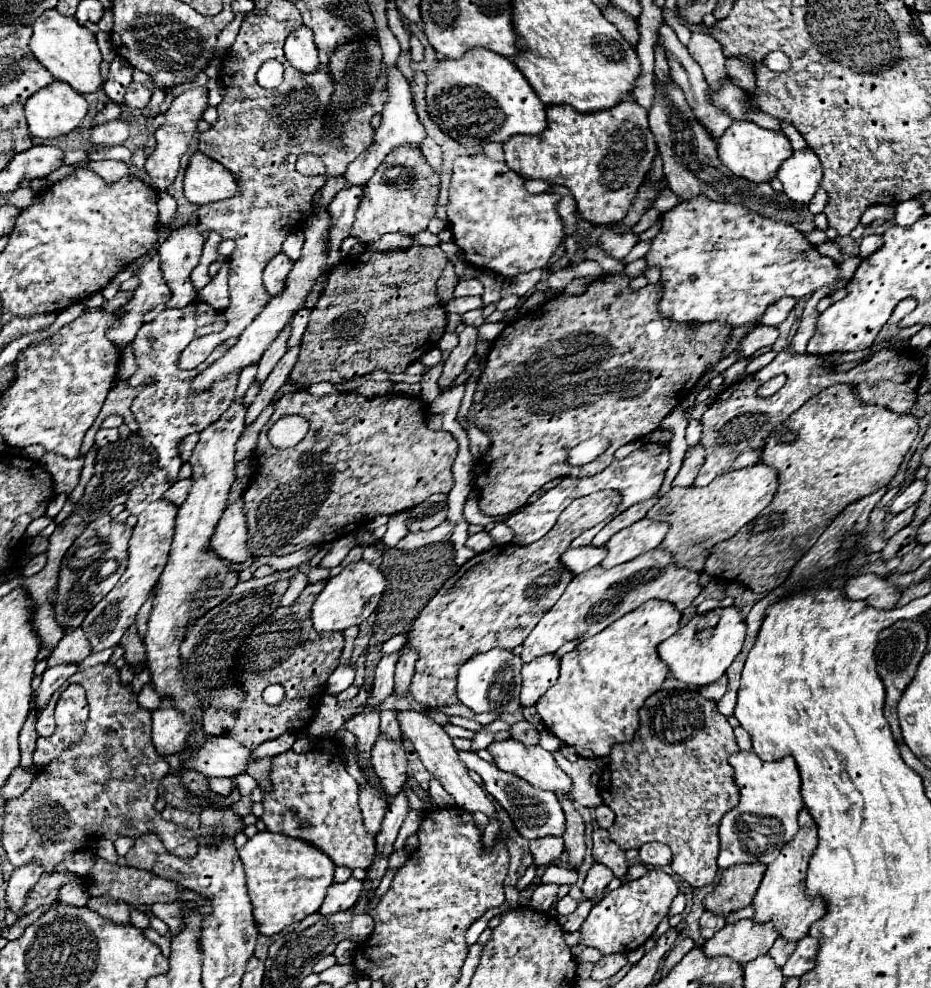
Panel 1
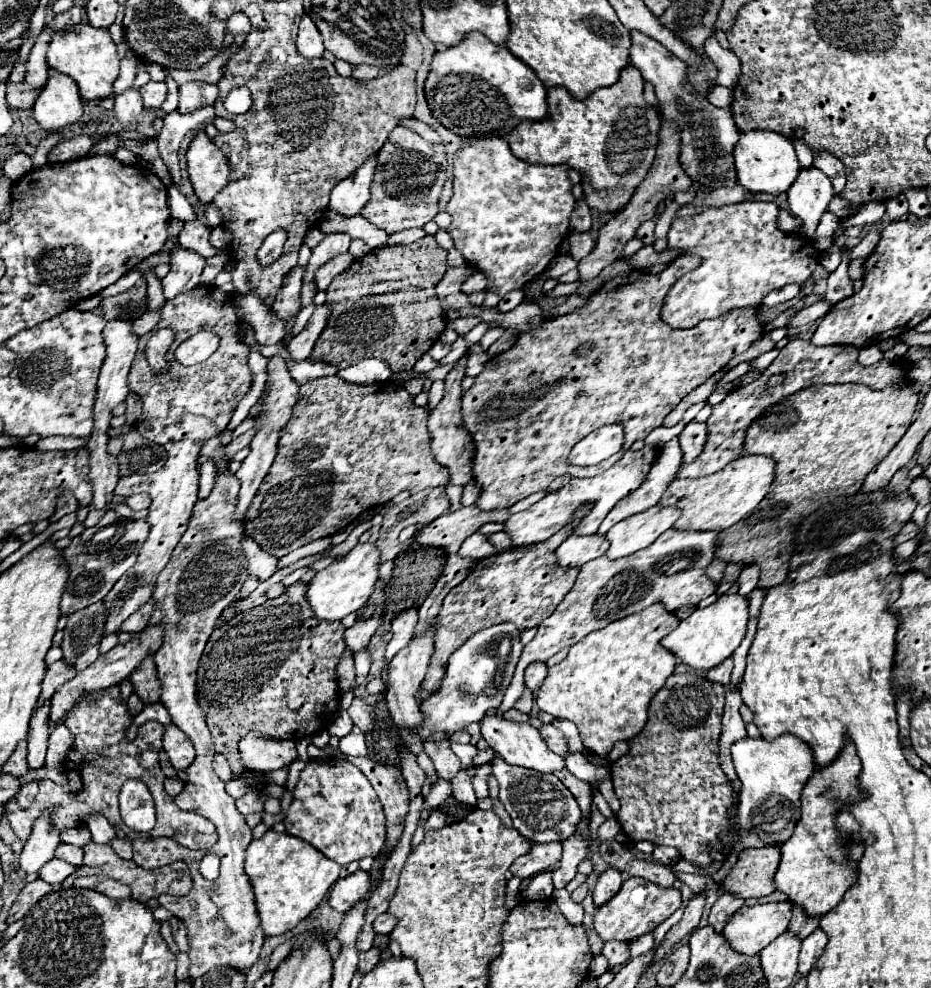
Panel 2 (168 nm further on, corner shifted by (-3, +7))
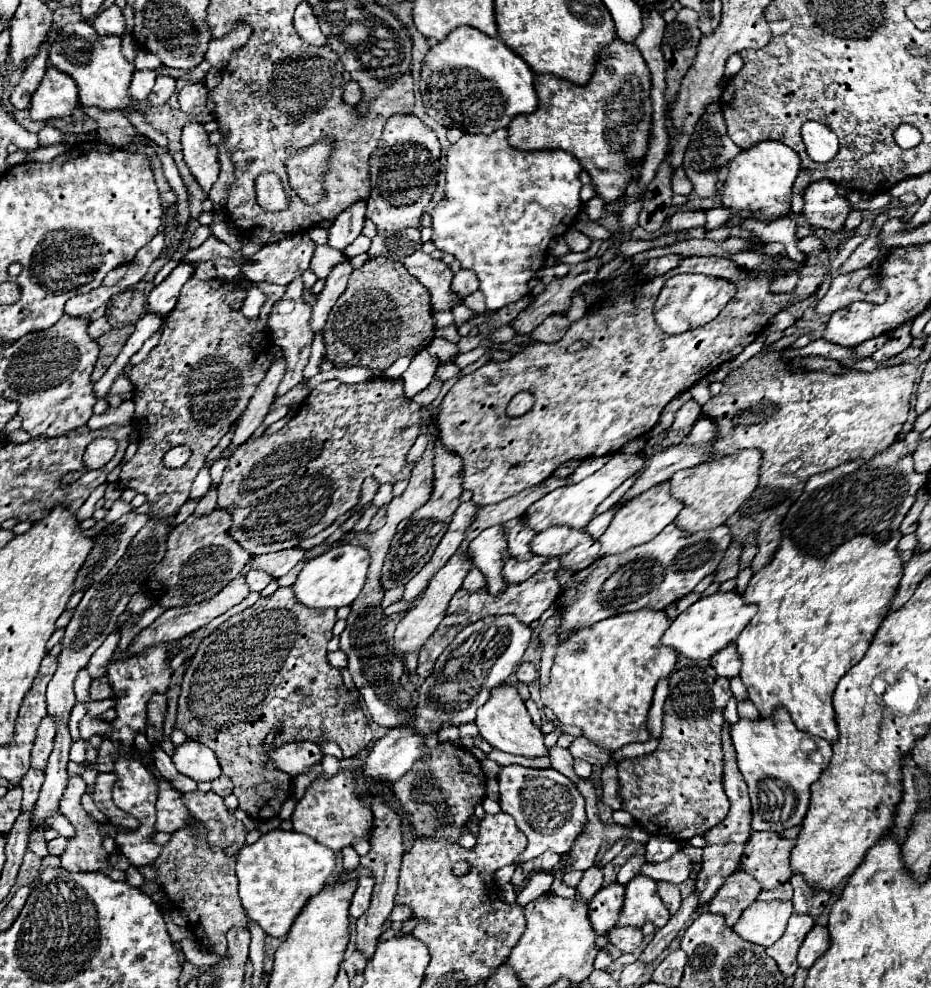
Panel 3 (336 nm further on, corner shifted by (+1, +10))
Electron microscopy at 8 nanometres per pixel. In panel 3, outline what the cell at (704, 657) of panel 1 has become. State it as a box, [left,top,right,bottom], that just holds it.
[661,592,757,662]

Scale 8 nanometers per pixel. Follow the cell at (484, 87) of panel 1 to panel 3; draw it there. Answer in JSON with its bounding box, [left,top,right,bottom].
[419,26,539,134]

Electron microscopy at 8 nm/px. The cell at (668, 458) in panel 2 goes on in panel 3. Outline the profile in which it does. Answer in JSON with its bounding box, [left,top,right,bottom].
[587,504,623,540]

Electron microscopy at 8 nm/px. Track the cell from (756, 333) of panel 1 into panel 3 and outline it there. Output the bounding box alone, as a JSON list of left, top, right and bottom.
[815,266,887,316]

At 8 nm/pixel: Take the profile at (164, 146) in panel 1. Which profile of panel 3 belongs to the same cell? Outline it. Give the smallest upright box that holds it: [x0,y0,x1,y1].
[179,82,209,114]

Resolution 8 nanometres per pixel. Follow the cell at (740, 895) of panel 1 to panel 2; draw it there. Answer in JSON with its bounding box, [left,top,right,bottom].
[721,845,781,897]

